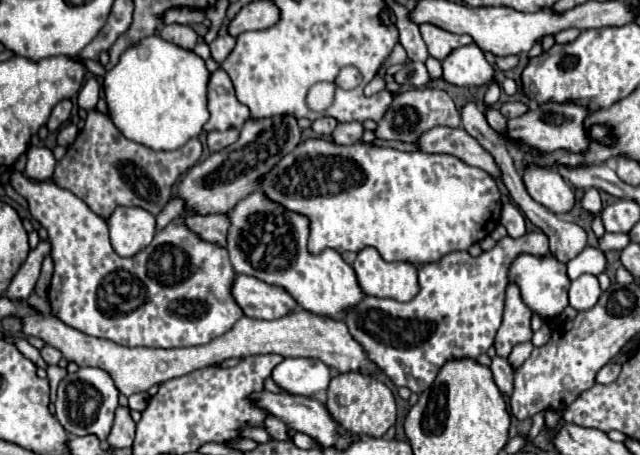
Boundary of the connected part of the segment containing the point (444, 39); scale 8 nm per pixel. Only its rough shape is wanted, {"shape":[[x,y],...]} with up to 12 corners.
{"shape":[[421,24],[429,54],[443,62],[455,48],[473,44],[471,36]]}

